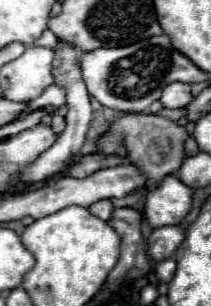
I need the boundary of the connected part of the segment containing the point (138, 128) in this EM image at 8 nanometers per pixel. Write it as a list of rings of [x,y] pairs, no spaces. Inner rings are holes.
[[[123,114],[121,118],[111,122],[111,128],[97,138],[95,142],[95,154],[103,156],[121,156],[127,164],[133,164],[139,168],[141,174],[145,174],[145,190],[155,190],[165,176],[175,174],[183,160],[185,160],[185,142],[189,138],[189,132],[185,126],[179,126],[177,122],[157,116],[157,114]]]

